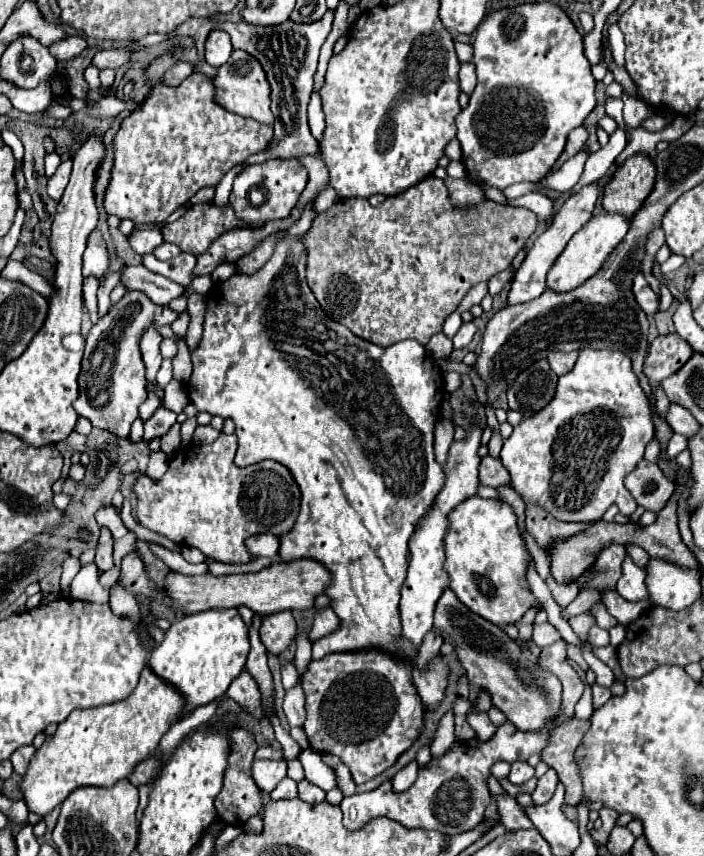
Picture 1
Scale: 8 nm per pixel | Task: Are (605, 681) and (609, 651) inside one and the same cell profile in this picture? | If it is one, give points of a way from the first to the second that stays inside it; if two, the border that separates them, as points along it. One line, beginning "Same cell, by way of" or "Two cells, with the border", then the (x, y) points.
Two cells, with the border (592, 646), (592, 653), (602, 663), (605, 663), (612, 669), (617, 680)

